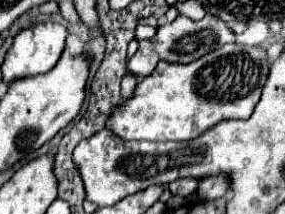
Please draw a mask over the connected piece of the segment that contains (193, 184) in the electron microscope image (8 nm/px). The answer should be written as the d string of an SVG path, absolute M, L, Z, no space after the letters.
M177 179L175 183L169 185L169 191L173 195L181 195L181 197L189 197L191 193L195 193L197 185L201 179Z

